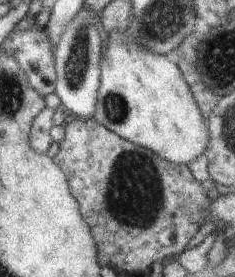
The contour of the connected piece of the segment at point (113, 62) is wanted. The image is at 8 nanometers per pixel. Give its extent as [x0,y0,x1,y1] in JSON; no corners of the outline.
[94,32,208,167]

